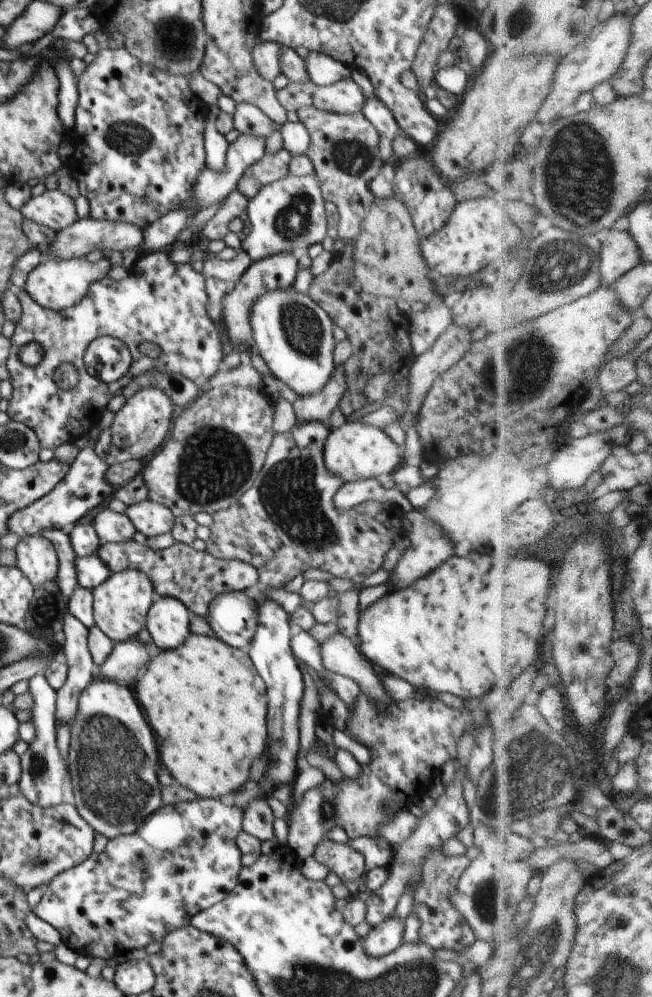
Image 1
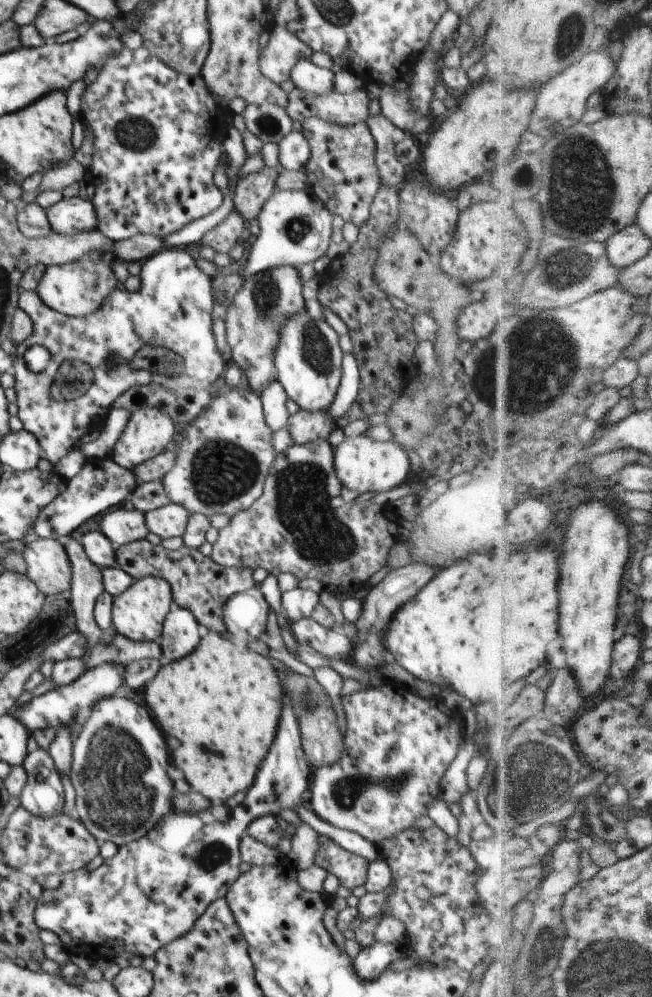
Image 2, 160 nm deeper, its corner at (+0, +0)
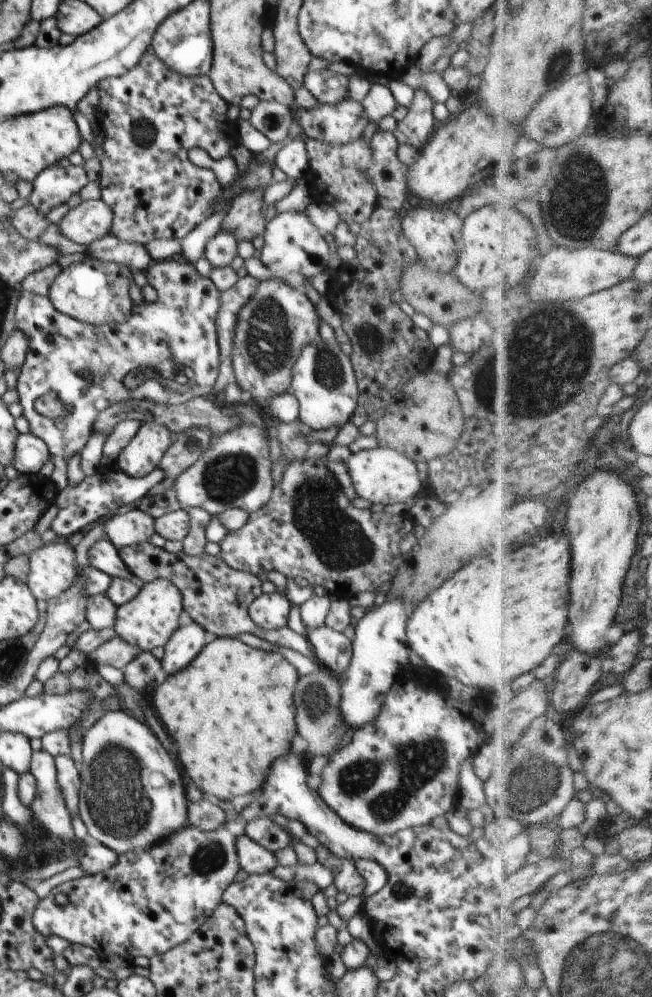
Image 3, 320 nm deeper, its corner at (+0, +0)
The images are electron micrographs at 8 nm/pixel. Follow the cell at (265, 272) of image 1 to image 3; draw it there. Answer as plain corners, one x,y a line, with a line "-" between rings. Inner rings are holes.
275,278
259,282
254,296
240,309
236,332
232,347
232,362
235,372
235,383
250,392
252,400
257,404
266,404
275,396
290,392
292,369
302,349
315,342
319,336
321,318
314,305
306,297
301,287
291,286
286,278

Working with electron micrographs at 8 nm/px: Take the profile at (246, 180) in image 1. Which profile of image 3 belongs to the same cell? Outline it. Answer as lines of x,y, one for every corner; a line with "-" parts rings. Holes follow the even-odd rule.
259,189
241,193
231,202
222,219
221,230
232,233
238,243
241,240
252,242
265,231
263,192

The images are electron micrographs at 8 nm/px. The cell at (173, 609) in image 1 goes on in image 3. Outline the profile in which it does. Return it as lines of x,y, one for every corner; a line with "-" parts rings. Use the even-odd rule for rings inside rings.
194,621
178,627
172,633
171,639
163,647
163,657
160,660
163,676
175,675
198,656
206,644
205,633
206,630

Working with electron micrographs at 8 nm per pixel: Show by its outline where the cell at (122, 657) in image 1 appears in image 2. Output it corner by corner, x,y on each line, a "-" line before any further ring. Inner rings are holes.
104,663
103,665
87,668
74,682
57,686
46,694
35,696
25,705
16,707
9,713
16,717
28,731
44,730
54,727
64,727
72,723
76,716
84,710
90,710
99,700
116,694
116,690
125,681
124,666

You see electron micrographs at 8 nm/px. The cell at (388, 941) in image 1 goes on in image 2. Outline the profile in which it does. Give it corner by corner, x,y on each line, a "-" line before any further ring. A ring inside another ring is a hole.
374,942
359,952
352,966
362,981
373,981
397,958
400,958
400,951
395,944

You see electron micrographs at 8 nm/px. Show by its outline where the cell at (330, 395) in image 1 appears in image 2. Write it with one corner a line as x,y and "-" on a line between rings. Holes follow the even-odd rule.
300,409
293,414
286,426
296,445
303,445
317,440
327,440
334,429
334,422
327,411
310,413

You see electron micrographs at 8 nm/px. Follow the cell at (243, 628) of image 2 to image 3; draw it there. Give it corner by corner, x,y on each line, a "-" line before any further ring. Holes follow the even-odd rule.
278,590
262,593
249,605
249,615
263,629
279,629
287,626
291,606
289,598

